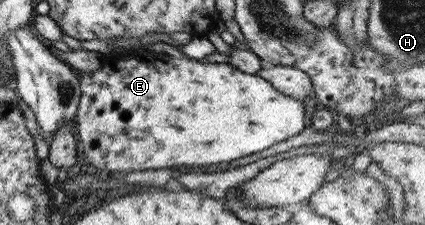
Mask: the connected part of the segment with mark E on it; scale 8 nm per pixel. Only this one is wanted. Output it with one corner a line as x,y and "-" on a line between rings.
140,50
135,57
128,62
124,62
122,57
114,60
104,61
101,66
88,72
78,71
79,81
79,102
75,115
76,129
78,133
78,144
82,149
82,155
90,165
106,171
142,171
143,169
162,169
177,166
200,166
215,165
216,163
228,163
229,161
258,153
272,145
286,141
292,135
298,135
304,128
304,105
302,101
293,97
278,93
265,79
256,74
250,75
246,72
238,71
228,63
202,63
198,60
184,60
182,58
172,58
167,54
154,53
148,50

